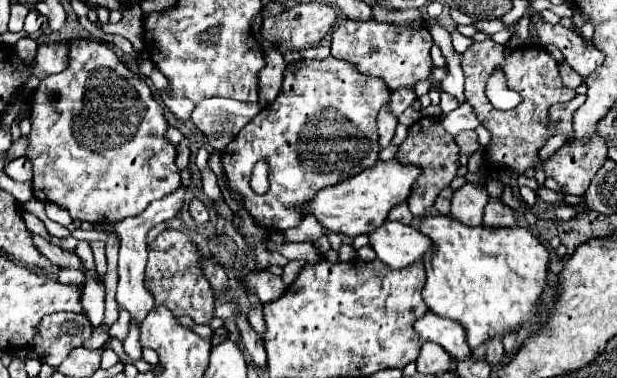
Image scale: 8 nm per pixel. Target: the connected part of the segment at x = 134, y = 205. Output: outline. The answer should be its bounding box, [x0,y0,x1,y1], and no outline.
[26,39,180,223]

